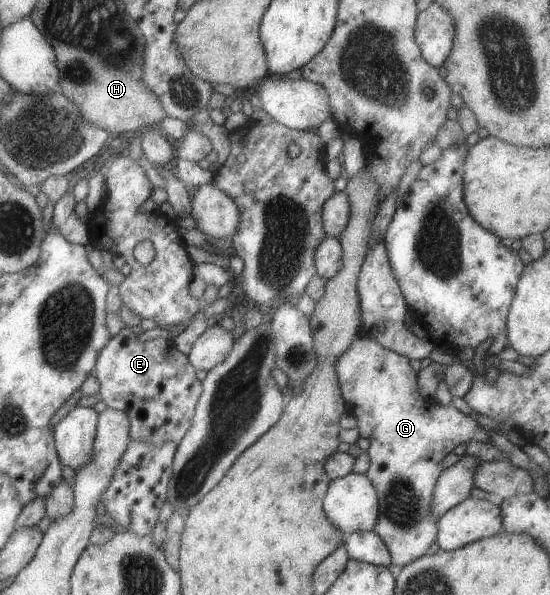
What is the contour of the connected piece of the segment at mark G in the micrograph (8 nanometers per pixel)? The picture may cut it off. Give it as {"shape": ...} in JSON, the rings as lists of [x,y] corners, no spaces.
{"shape":[[[359,336],[350,346],[350,349],[337,361],[336,373],[339,379],[339,386],[341,394],[343,395],[347,412],[352,414],[358,419],[358,427],[360,429],[360,437],[366,438],[370,442],[369,450],[367,451],[370,456],[370,469],[366,473],[370,483],[375,487],[377,496],[379,497],[379,518],[377,524],[374,526],[373,531],[382,538],[384,545],[387,547],[391,557],[390,569],[396,575],[404,566],[410,562],[427,555],[428,549],[432,542],[437,540],[437,520],[431,514],[431,499],[433,496],[434,488],[437,486],[438,478],[442,475],[444,470],[442,461],[449,454],[452,453],[455,447],[463,443],[470,443],[471,441],[479,441],[482,443],[489,443],[489,437],[484,427],[480,426],[470,416],[465,416],[462,412],[456,410],[451,405],[442,407],[437,398],[424,397],[420,393],[418,374],[414,368],[410,366],[410,359],[401,356],[396,352],[389,349],[384,349],[376,340]]]}

